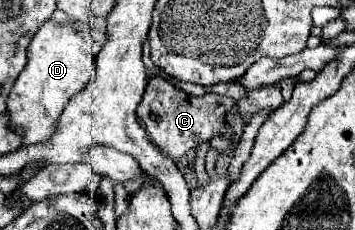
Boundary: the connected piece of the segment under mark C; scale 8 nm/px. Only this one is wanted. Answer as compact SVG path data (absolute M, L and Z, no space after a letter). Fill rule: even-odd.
M150 78L136 114L138 118L142 118L148 138L154 142L154 146L158 146L170 158L178 160L186 152L198 148L202 142L224 132L222 118L230 110L230 102L234 100L228 96L218 96L218 94L190 96L174 88L170 82L162 78Z

